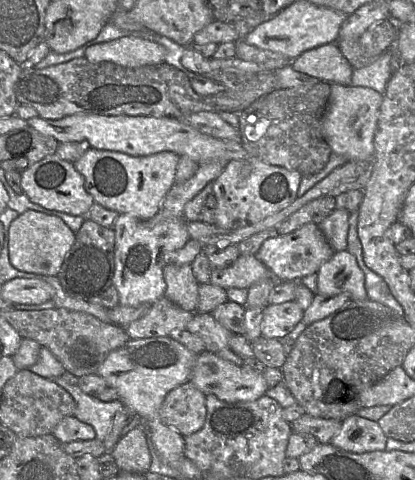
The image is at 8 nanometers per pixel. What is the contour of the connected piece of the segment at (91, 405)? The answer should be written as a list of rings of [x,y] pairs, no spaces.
[[[65,372],[62,376],[51,380],[65,389],[74,399],[73,416],[91,425],[96,432],[95,439],[103,442],[110,432],[115,414],[123,410],[124,406],[119,399],[103,402],[95,396],[84,393],[77,385],[78,379],[73,374]]]

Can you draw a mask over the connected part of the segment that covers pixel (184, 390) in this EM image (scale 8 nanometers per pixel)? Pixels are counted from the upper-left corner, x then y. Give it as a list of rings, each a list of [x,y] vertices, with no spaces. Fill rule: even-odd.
[[[190,382],[172,389],[164,398],[161,421],[183,437],[200,430],[206,418],[205,394]]]

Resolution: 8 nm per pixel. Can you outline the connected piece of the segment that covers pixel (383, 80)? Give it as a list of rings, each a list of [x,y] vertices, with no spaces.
[[[388,50],[367,67],[354,69],[349,86],[369,87],[384,94],[392,76],[392,59],[391,51]]]

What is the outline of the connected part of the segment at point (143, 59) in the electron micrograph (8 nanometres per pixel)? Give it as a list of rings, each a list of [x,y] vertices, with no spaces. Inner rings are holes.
[[[134,36],[93,44],[86,48],[84,57],[91,63],[113,62],[137,68],[163,63],[166,48],[154,41]]]

